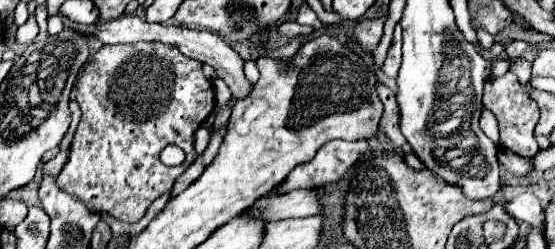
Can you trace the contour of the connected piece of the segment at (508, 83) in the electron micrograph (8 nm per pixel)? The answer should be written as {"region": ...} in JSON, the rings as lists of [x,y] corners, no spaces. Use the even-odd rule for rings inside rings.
{"region":[[[507,72],[503,78],[491,76],[485,84],[483,92],[483,104],[487,110],[491,110],[499,122],[499,132],[501,132],[501,146],[515,152],[517,156],[523,158],[533,158],[537,154],[537,142],[533,138],[535,124],[539,122],[539,108],[537,104],[529,98],[527,88],[519,84],[519,78],[513,72]]]}

